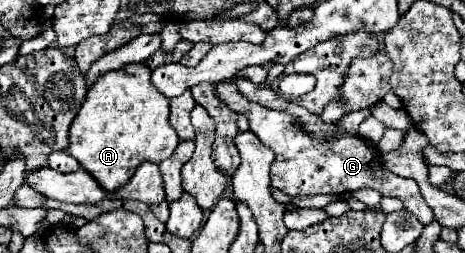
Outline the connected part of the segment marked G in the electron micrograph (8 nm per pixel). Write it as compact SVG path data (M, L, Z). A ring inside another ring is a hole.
M231 81L217 83L215 91L219 99L223 99L233 111L249 115L251 131L261 139L263 145L267 145L275 153L275 161L271 165L271 187L287 193L289 197L309 197L321 193L345 195L363 187L371 187L385 197L401 199L403 207L411 211L421 223L433 221L433 211L425 203L419 185L413 179L403 179L391 173L387 167L383 167L381 153L375 143L365 141L359 135L347 133L341 123L335 125L339 137L327 135L325 139L319 139L317 135L309 133L303 125L299 125L289 111L275 111L247 101L243 95L239 95Z

